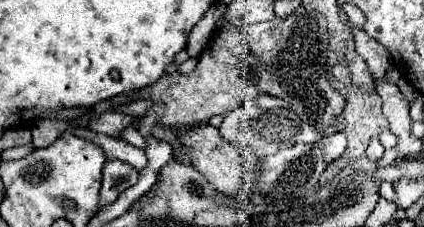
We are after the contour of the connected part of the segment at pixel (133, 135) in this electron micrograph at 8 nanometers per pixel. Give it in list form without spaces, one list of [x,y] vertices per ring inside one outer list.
[[[129,126],[122,132],[122,139],[138,148],[145,146],[145,138],[134,126]]]

